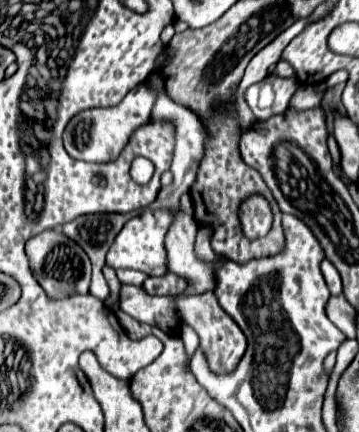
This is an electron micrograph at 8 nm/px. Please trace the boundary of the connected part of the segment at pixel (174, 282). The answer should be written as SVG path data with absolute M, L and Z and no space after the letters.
M168 271L162 277L150 277L148 281L144 281L144 291L150 295L176 295L188 289L188 281L184 281L184 277Z

